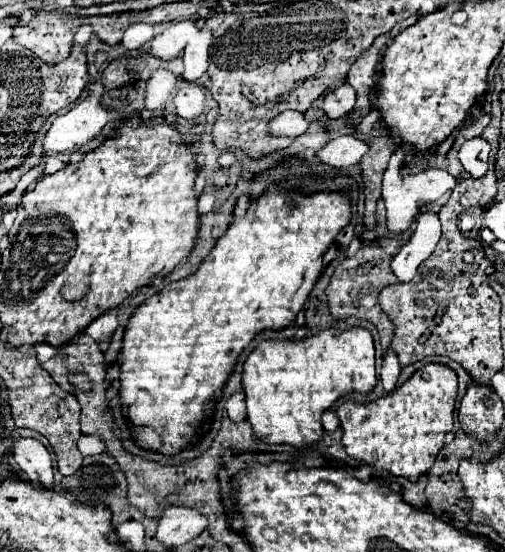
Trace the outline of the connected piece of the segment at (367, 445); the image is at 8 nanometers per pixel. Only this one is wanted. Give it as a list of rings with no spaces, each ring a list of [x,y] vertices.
[[[428,364],[394,392],[370,404],[344,402],[336,414],[342,426],[346,452],[368,466],[392,476],[418,482],[434,466],[436,454],[444,448],[444,438],[454,430],[454,402],[458,396],[456,372],[442,364]]]

